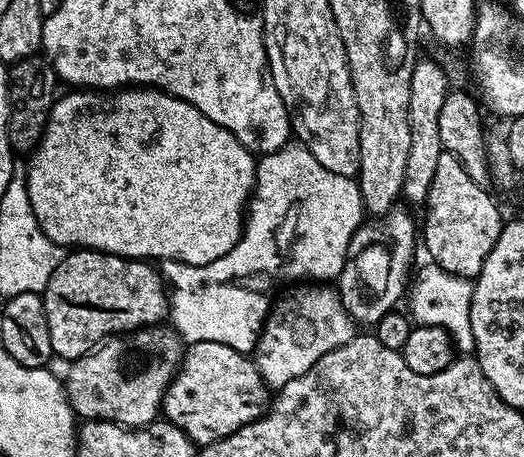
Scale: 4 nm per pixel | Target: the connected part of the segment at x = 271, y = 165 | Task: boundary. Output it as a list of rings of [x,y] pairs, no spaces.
[[[288,145],[280,151],[262,156],[255,165],[255,189],[251,192],[243,235],[233,250],[204,267],[185,265],[172,259],[162,264],[161,274],[169,288],[170,326],[179,332],[179,338],[187,345],[201,341],[217,341],[221,345],[229,345],[229,349],[237,349],[244,353],[254,352],[273,303],[261,292],[235,282],[238,279],[247,279],[250,275],[309,279],[305,281],[338,280],[346,263],[353,235],[364,223],[363,194],[352,176],[331,173],[302,145]]]

